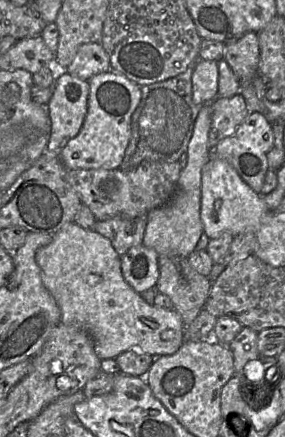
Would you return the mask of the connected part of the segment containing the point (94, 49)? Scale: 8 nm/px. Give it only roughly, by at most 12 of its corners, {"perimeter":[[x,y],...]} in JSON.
{"perimeter":[[100,43],[83,44],[66,68],[89,81],[111,70]]}

